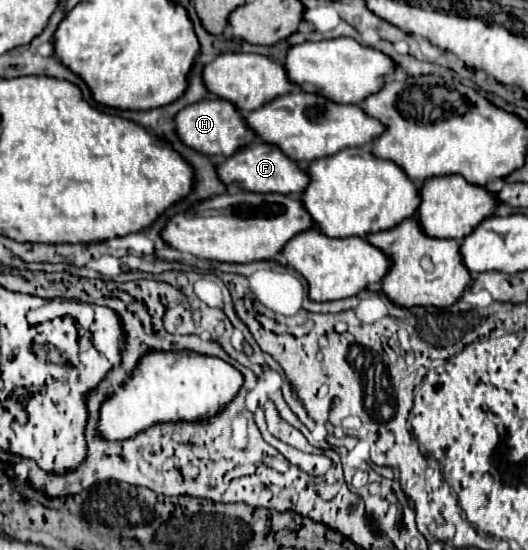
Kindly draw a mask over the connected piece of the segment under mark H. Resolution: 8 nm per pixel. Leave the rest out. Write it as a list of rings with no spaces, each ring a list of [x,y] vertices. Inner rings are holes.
[[[210,96],[202,98],[196,104],[182,108],[174,116],[174,130],[176,130],[176,136],[186,146],[190,146],[192,150],[196,150],[204,156],[228,158],[230,154],[234,154],[234,150],[238,150],[238,146],[246,146],[252,140],[256,140],[254,132],[246,128],[242,114],[238,114],[238,110],[234,110],[234,106],[230,106],[230,102],[218,102],[218,98],[210,98]]]

